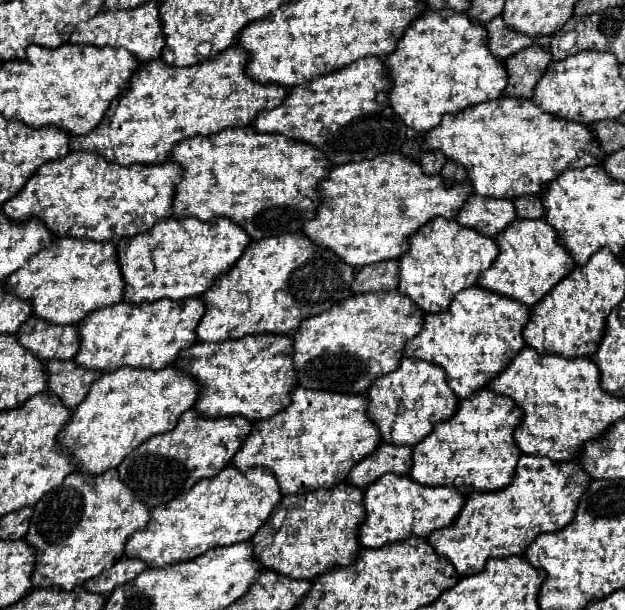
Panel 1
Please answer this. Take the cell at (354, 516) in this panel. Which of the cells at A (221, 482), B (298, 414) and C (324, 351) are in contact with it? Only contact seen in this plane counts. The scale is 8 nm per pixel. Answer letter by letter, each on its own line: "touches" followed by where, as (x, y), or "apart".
A: touches (258, 529)
B: touches (315, 489)
C: apart

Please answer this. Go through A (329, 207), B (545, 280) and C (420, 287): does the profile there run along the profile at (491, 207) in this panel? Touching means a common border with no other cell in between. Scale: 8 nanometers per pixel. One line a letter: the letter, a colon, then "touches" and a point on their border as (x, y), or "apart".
A: touches (463, 204)
B: touches (505, 228)
C: touches (473, 229)

